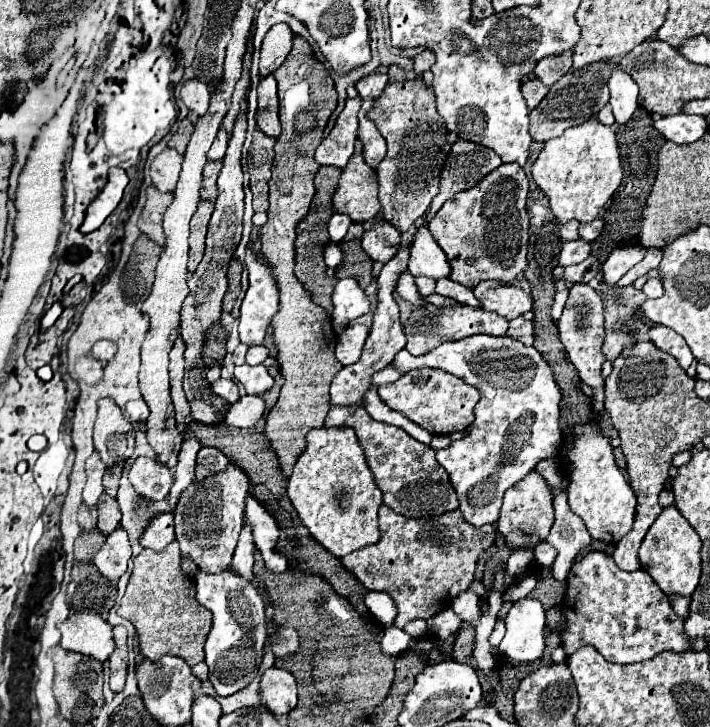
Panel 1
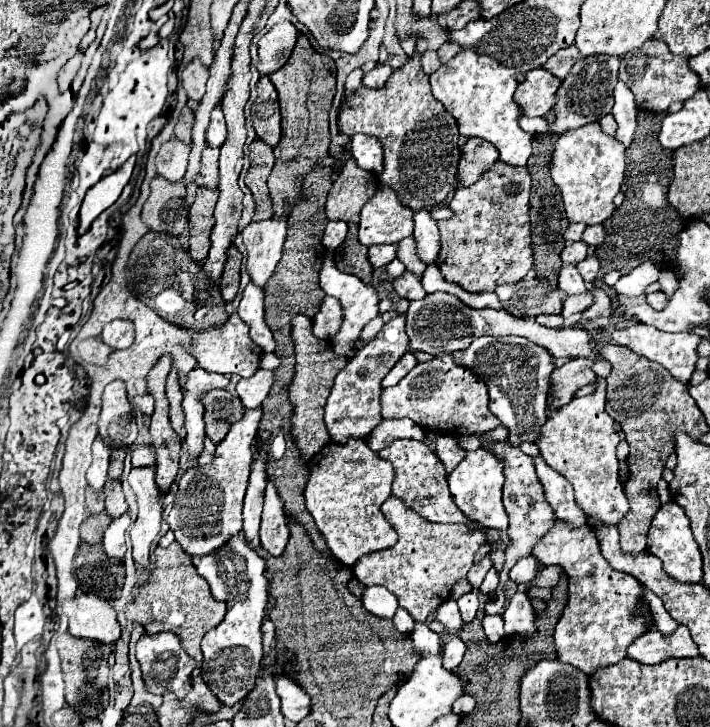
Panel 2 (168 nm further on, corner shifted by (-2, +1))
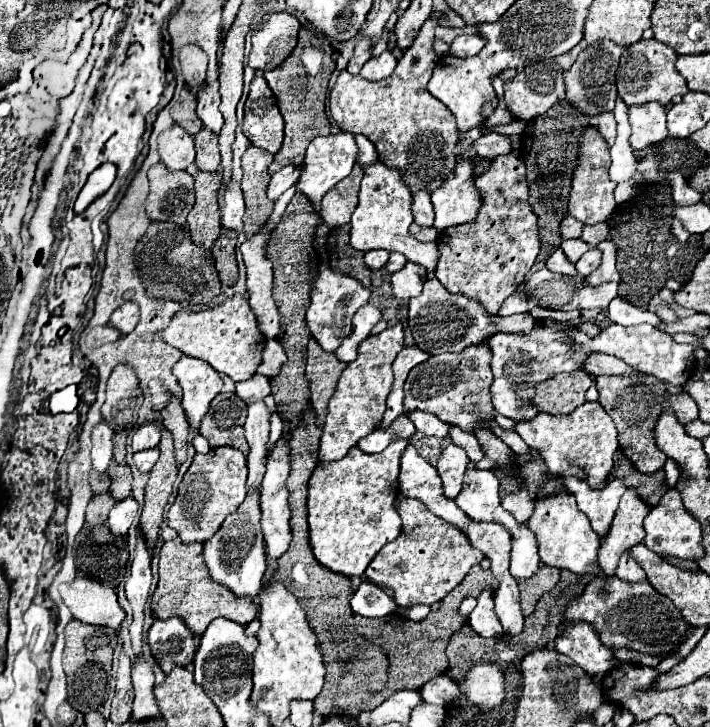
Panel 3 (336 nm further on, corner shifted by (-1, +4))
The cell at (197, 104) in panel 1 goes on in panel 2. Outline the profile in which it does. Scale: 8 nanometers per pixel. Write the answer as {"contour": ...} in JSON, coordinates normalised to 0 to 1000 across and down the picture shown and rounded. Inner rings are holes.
{"contour":[[[272,81],[272,84],[261,92],[261,98],[258,98],[258,103],[255,103],[258,120],[261,120],[261,125],[263,125],[263,133],[269,133],[269,136],[275,136],[275,139],[283,139],[283,133],[289,131],[292,106],[294,106],[294,100],[292,100],[292,92],[283,87],[283,81]]]}

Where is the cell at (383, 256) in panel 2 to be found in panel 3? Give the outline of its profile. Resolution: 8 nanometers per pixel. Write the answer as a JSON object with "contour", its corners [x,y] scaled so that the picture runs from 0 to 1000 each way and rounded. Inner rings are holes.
{"contour":[[[521,344],[521,347],[515,347],[513,360],[518,369],[532,371],[546,360],[546,352],[549,352],[549,347],[544,347],[544,344]]]}

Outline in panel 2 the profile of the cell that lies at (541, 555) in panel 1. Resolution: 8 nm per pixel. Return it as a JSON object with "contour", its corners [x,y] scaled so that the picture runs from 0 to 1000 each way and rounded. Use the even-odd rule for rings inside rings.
{"contour":[[[782,714],[779,728],[751,752],[751,763],[762,777],[787,777],[801,791],[801,829],[779,871],[785,906],[818,920],[824,928],[880,906],[880,893],[911,868],[906,846],[889,849],[897,832],[906,829],[903,802],[883,788],[866,785],[852,772],[830,722],[807,725]]]}

